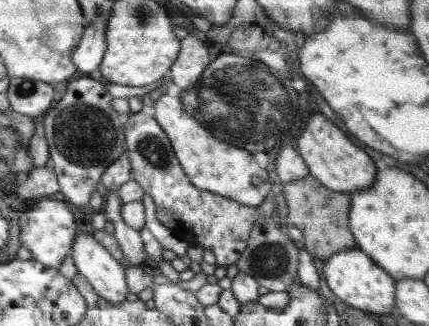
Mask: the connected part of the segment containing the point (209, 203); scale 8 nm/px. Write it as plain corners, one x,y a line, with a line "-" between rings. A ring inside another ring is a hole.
145,111
129,114
125,125
126,153
131,165
132,179
144,190
144,193
151,196
157,208
155,217
173,235
189,244
188,247
200,245
203,249
211,251
216,257
216,265
227,267
236,263
245,251
251,233
258,220
258,209
242,205
233,199
222,197
211,191
201,191
192,181
186,177
177,155
173,155
169,138
159,122
153,116
147,117

